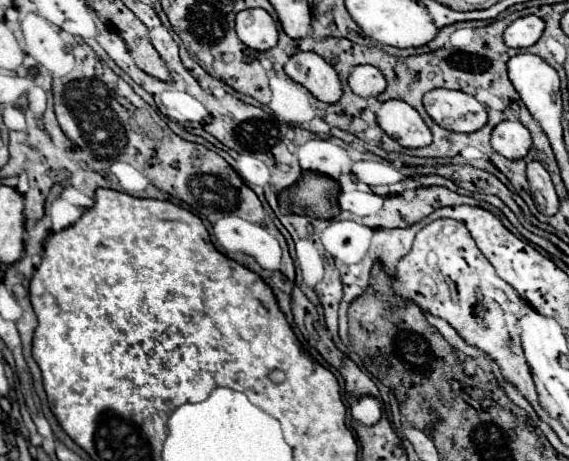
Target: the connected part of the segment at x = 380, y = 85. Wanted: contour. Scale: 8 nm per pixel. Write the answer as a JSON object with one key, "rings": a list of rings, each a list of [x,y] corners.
{"rings":[[[357,65],[353,69],[353,73],[349,75],[347,83],[349,83],[351,91],[361,97],[377,97],[379,93],[383,93],[383,89],[387,85],[383,73],[373,65],[369,65],[369,67]]]}

